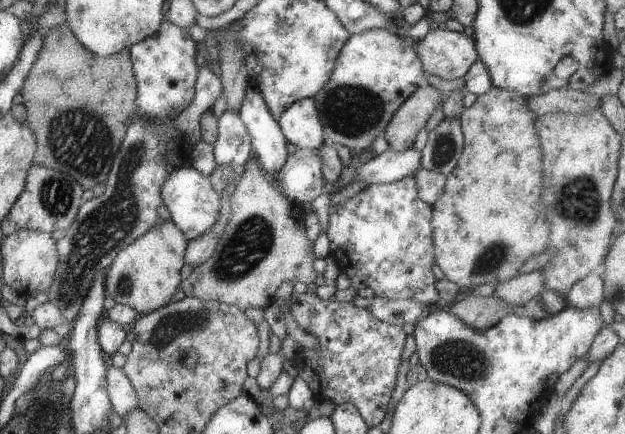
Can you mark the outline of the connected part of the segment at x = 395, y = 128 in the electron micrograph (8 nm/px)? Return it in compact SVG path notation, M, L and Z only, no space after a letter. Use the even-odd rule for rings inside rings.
M424 82L395 110L385 126L383 137L389 149L400 152L413 145L414 137L424 127L431 112L442 105L445 93Z

